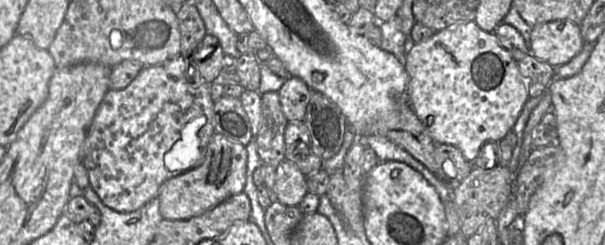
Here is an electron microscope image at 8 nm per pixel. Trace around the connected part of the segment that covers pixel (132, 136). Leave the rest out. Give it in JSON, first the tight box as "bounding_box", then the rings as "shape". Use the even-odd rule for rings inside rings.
{"bounding_box":[81,54,215,213],"shape":[[[180,54],[163,64],[144,67],[124,89],[109,89],[106,92],[84,140],[81,151],[81,162],[87,170],[90,186],[102,202],[114,211],[130,213],[138,210],[151,199],[158,198],[160,188],[165,181],[199,167],[205,160],[207,146],[215,132],[214,101],[211,98],[209,83],[202,78],[197,70],[196,63],[190,59],[190,56]]]}

